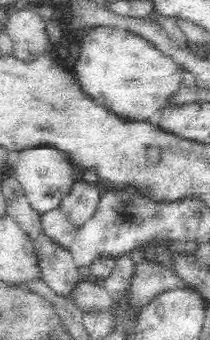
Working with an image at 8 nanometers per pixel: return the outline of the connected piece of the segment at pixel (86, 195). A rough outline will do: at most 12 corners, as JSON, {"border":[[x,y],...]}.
{"border":[[72,184],[58,208],[79,228],[94,216],[98,188]]}

